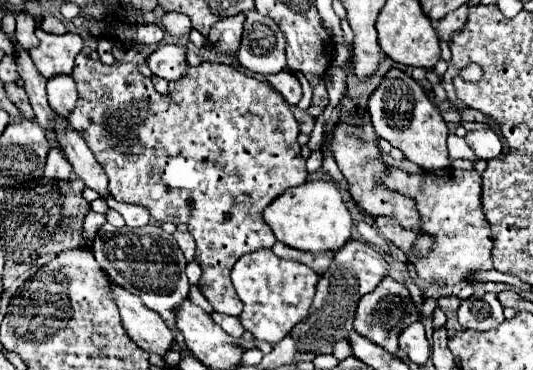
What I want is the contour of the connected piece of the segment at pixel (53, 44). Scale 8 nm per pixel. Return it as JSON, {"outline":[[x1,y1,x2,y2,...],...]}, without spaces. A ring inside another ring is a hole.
{"outline":[[42,28,36,30,36,36,40,44,38,48,30,50,30,58,34,60,34,66,38,68,38,72,44,78,72,74,74,58,84,46,82,36,72,34,72,32,56,36,56,34,44,32]]}

